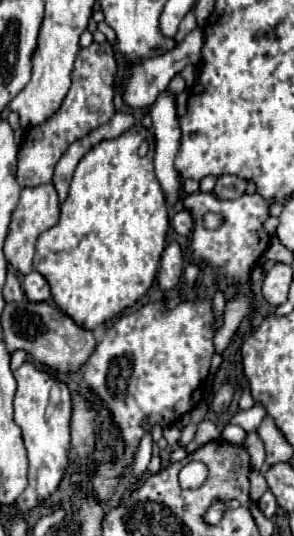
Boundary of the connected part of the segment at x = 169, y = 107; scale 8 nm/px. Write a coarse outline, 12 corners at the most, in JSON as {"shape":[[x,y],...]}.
{"shape":[[175,96],[153,108],[155,174],[171,204],[179,200],[179,122]]}

